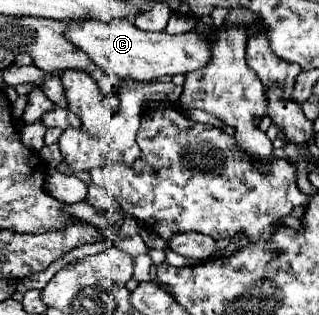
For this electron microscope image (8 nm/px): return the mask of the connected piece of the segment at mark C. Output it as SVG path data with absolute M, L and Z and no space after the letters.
M115 19L111 23L99 23L99 21L69 21L65 39L73 43L77 49L89 55L89 59L103 69L107 75L125 79L133 77L139 81L159 79L163 75L177 75L177 73L191 73L201 69L211 55L209 53L209 41L199 39L199 35L183 33L183 35L169 35L169 33L149 33L137 29L131 21Z

